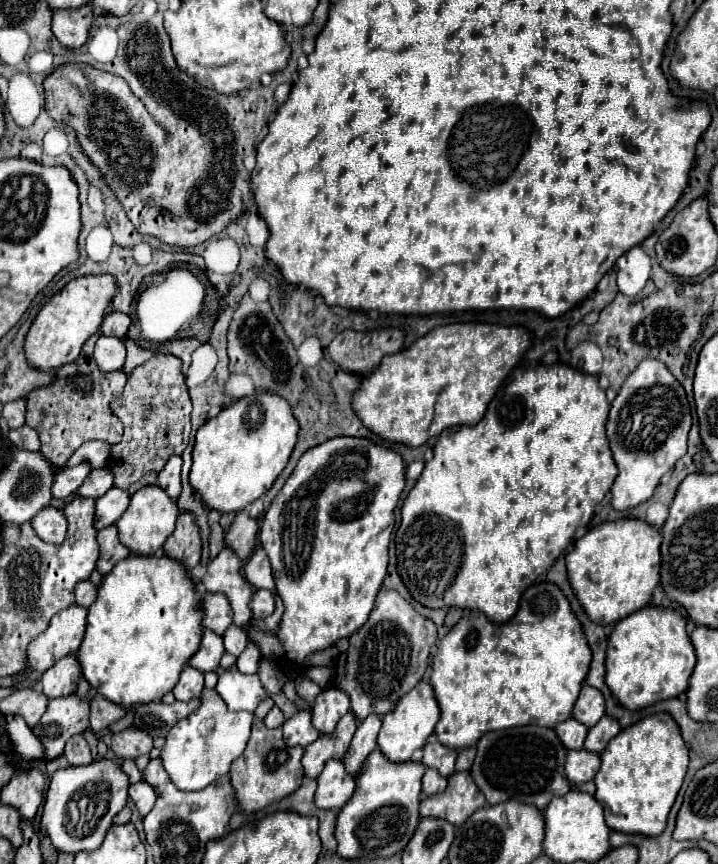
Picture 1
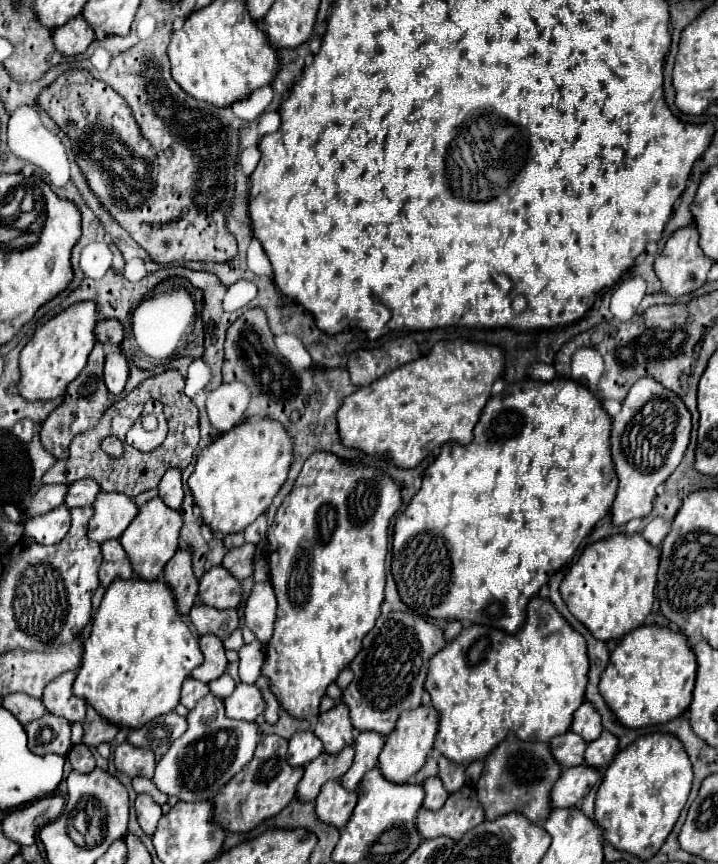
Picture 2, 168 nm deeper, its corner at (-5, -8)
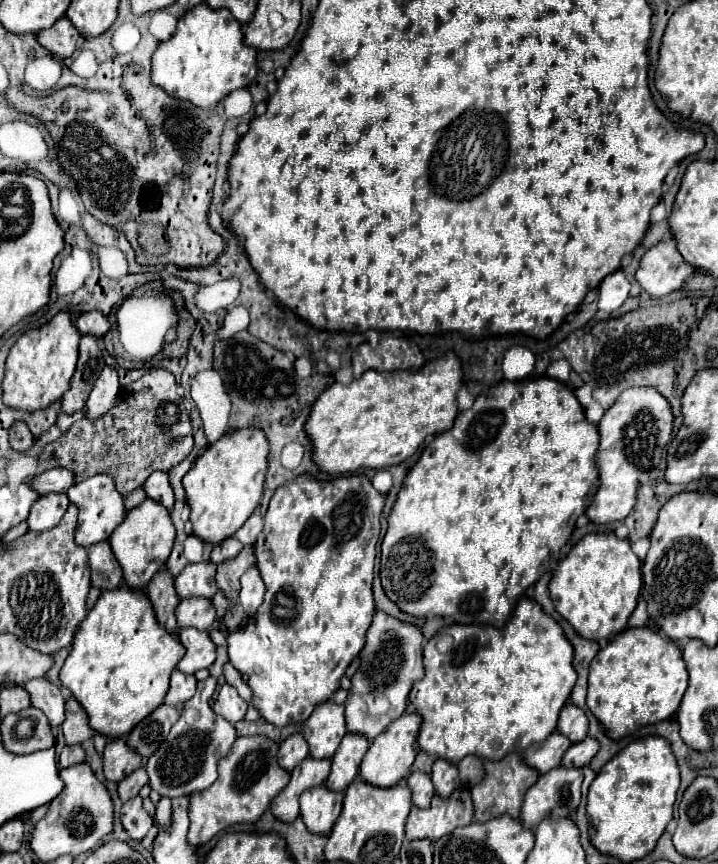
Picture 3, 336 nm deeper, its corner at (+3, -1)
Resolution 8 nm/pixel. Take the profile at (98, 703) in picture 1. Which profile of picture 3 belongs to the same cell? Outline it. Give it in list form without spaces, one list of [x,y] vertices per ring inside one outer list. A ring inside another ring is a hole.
[[[67,697],[67,701],[65,701],[65,721],[63,721],[61,729],[63,729],[67,745],[83,743],[95,735],[95,731],[89,727],[87,713],[73,697]]]

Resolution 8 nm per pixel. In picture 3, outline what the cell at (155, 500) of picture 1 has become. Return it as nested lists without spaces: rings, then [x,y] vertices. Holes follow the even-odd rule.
[[[145,499],[141,505],[131,509],[123,523],[109,537],[109,545],[123,569],[123,579],[131,589],[143,589],[151,577],[165,567],[167,557],[173,549],[175,527],[165,507],[159,507],[153,499]]]

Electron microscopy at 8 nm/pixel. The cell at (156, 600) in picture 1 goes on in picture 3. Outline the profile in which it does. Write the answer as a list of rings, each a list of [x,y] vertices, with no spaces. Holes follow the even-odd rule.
[[[119,587],[103,591],[79,625],[59,679],[89,715],[93,731],[117,739],[127,737],[141,719],[163,703],[169,675],[181,657],[183,645],[157,623],[147,595]]]

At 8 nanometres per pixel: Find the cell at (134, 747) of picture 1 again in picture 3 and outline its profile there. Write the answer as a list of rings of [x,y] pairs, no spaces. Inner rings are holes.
[[[113,739],[107,743],[103,753],[103,773],[107,781],[119,783],[139,767],[141,757],[127,747],[125,739]]]

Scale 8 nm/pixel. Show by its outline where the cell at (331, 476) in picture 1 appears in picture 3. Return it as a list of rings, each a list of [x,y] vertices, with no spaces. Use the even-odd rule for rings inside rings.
[[[301,475],[275,491],[265,513],[265,527],[253,547],[267,585],[265,601],[245,627],[227,633],[229,661],[249,677],[249,703],[267,723],[285,727],[309,719],[319,703],[333,697],[349,663],[365,645],[365,631],[375,613],[371,581],[383,505],[385,497],[365,475],[341,475],[331,481],[313,481],[309,475]]]

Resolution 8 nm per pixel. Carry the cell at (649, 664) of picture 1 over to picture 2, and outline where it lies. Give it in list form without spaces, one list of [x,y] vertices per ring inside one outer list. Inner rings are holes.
[[[649,624],[625,634],[611,652],[609,666],[601,674],[601,696],[627,728],[669,722],[681,716],[689,704],[695,686],[697,662],[687,636],[671,628]]]

